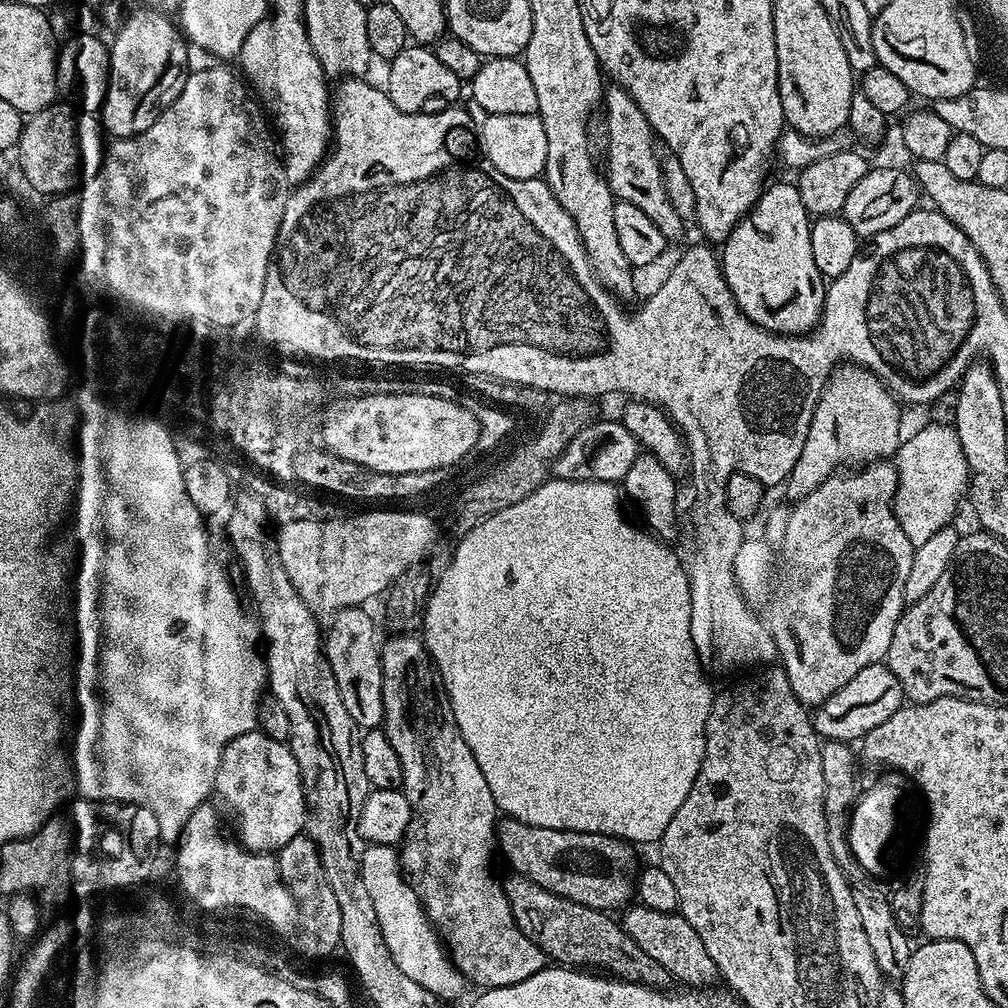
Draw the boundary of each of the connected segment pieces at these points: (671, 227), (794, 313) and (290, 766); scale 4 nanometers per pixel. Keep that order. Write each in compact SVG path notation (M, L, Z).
M619 86L609 87L605 91L602 108L605 111L602 171L613 196L622 202L630 202L630 206L638 206L638 210L642 210L642 214L646 214L646 218L662 230L665 241L678 239L686 228L686 221L678 218L666 194L664 172L660 168L661 157L656 156L657 141L646 114L638 110L638 102L634 102L626 89Z
M795 183L772 184L765 187L763 194L758 198L758 202L752 207L748 215L741 218L734 226L734 230L728 235L728 239L723 241L722 255L720 256L720 267L724 269L724 277L746 318L758 326L762 326L768 332L777 332L779 336L798 336L807 334L820 323L820 313L824 310L824 294L826 291L826 277L818 270L818 265L814 263L814 253L810 251L810 230L812 229L812 220L809 217L806 206L802 206L802 194L797 190Z
M259 730L234 738L222 754L214 792L217 797L220 795L219 803L221 805L224 803L233 812L232 820L236 823L235 835L239 844L251 852L279 853L280 848L286 846L286 842L290 842L290 838L305 831L308 822L308 805L304 803L302 774L298 770L298 762L294 758L292 749L285 741L270 738Z

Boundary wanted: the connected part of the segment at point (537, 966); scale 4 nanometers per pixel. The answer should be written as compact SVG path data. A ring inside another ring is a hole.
M396 636L392 641L385 643L382 648L382 663L384 666L384 723L382 725L386 738L390 738L390 746L398 753L398 758L402 761L402 782L403 793L408 799L408 807L411 815L420 819L420 824L409 823L407 833L399 845L398 855L400 857L401 869L410 881L412 888L418 894L420 905L428 916L428 921L432 927L440 934L441 941L448 953L452 957L452 964L464 977L465 981L477 984L477 989L487 990L489 988L501 988L502 986L514 986L514 982L526 982L534 974L538 974L542 969L549 967L550 959L519 929L518 922L515 921L514 914L511 913L510 902L504 893L504 885L501 877L496 877L496 872L492 869L492 863L498 860L498 845L496 842L496 825L498 823L498 809L496 807L496 796L490 794L490 786L486 786L486 778L482 775L482 769L478 766L478 761L474 754L470 754L470 746L466 746L466 738L458 730L458 722L454 722L454 710L450 710L448 695L441 684L439 676L436 674L436 666L432 663L431 656L428 655L427 648L424 647L423 639L412 636Z

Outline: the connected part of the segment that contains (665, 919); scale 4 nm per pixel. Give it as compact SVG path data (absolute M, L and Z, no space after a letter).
M639 902L623 909L623 929L634 940L636 946L654 958L659 965L664 966L671 974L673 981L681 982L684 986L703 988L717 983L720 971L714 966L714 958L706 950L702 938L694 931L694 926L686 922L686 918L679 911L663 912L662 910L650 910L645 904Z

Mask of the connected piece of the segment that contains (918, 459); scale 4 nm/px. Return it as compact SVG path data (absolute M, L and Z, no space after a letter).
M951 423L928 424L912 437L905 439L894 457L896 466L896 493L892 508L896 511L898 526L902 526L906 538L915 546L926 538L938 534L938 530L953 523L956 503L965 495L968 482L968 463L962 454L958 434Z

